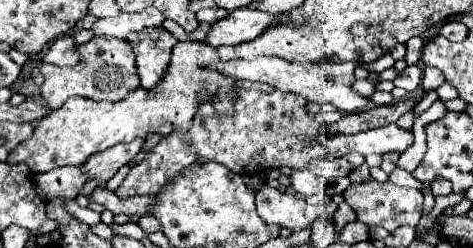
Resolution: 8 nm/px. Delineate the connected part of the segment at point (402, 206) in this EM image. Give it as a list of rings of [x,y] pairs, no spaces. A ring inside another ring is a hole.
[[[368,179],[366,183],[352,183],[346,189],[346,201],[348,205],[358,213],[358,219],[366,225],[380,225],[386,227],[388,231],[398,229],[400,225],[410,225],[416,227],[416,223],[422,217],[422,193],[418,189],[406,189],[398,187],[390,181],[378,183],[376,179]]]

